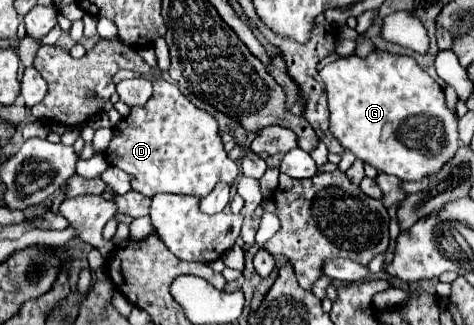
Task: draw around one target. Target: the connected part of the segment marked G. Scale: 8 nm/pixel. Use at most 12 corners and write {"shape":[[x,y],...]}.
{"shape":[[408,55],[320,71],[330,131],[402,181],[452,159],[458,117]]}

